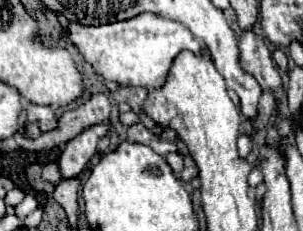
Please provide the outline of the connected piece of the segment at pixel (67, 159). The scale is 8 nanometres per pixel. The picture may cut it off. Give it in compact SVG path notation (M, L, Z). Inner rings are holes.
M93 125L87 127L81 135L77 135L75 139L71 139L65 147L65 151L59 155L59 159L55 161L59 167L59 173L63 179L75 177L91 159L91 155L97 149L97 141L99 137L109 133L109 125Z

